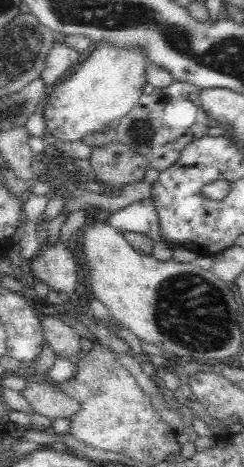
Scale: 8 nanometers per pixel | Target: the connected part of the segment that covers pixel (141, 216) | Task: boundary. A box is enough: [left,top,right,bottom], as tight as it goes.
[106,198,160,240]

